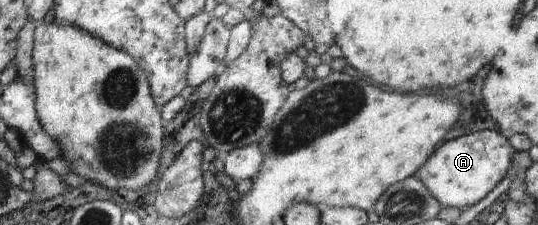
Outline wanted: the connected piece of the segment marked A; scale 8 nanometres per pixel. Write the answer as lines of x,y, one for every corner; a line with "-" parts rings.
495,129
459,136
436,149
415,175
444,207
469,208
489,195
499,181
511,174
516,151
509,137
509,133

